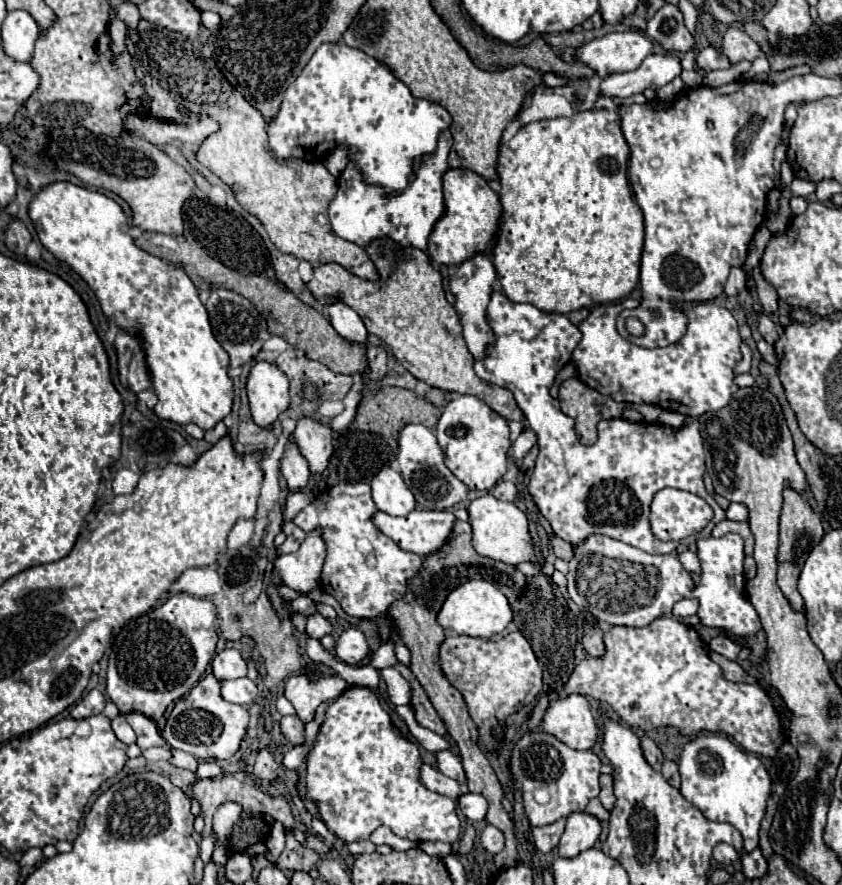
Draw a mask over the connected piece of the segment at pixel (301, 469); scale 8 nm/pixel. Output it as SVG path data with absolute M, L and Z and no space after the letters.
M294 439L286 443L280 463L282 463L282 475L288 483L288 489L298 491L298 489L304 489L308 485L310 467L306 463L306 457L298 451L298 443Z

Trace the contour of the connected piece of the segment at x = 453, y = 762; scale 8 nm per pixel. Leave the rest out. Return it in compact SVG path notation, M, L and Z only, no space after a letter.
M438 751L436 753L436 767L438 771L452 779L466 782L466 775L462 761L458 755L454 755L452 751Z

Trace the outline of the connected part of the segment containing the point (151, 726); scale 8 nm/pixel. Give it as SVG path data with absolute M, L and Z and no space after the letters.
M136 711L128 713L124 717L126 717L128 725L136 731L136 737L138 737L136 745L140 749L148 749L148 747L154 747L154 745L164 745L164 739L162 739L162 735L160 735L160 731L158 731L158 727L152 719L148 719L146 715L136 713Z

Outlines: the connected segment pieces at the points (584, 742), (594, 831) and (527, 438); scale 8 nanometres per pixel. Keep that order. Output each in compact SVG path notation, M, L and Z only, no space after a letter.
M566 695L550 703L544 711L542 729L570 749L590 749L598 739L592 709L582 695Z
M572 813L558 843L558 857L576 857L594 847L600 837L600 821L586 813Z
M532 429L522 431L522 433L520 433L520 437L518 437L518 439L512 443L512 447L510 447L510 457L512 457L514 461L524 459L524 457L526 457L526 453L532 449L534 441L536 441L536 435L534 435L534 431L532 431Z

